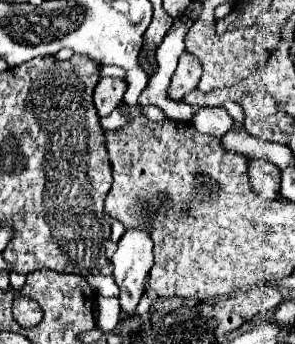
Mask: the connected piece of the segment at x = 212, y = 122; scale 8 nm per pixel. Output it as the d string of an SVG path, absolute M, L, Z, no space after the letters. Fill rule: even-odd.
M222 107L198 109L198 113L194 115L194 121L190 121L190 123L196 127L196 131L208 133L214 137L222 137L234 129L234 119Z

